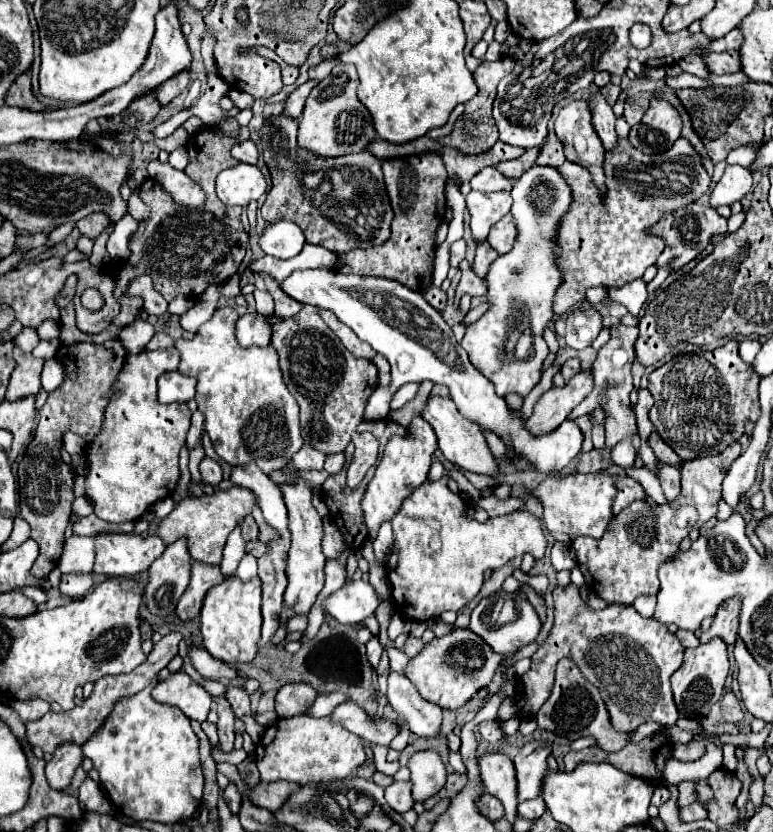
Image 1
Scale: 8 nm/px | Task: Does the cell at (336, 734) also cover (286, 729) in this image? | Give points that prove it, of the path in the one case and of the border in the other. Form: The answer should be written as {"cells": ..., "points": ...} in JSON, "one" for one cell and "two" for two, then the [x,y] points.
{"cells":"one","points":[[311,730]]}

